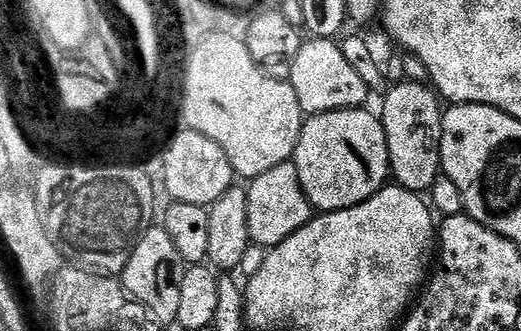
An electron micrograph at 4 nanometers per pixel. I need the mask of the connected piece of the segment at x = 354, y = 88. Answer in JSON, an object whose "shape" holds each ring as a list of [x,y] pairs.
{"shape":[[[333,39],[306,40],[299,55],[295,55],[292,65],[288,66],[287,73],[287,80],[293,86],[301,112],[305,115],[359,109],[371,97],[367,83],[363,83],[362,77],[347,63],[340,44]]]}

